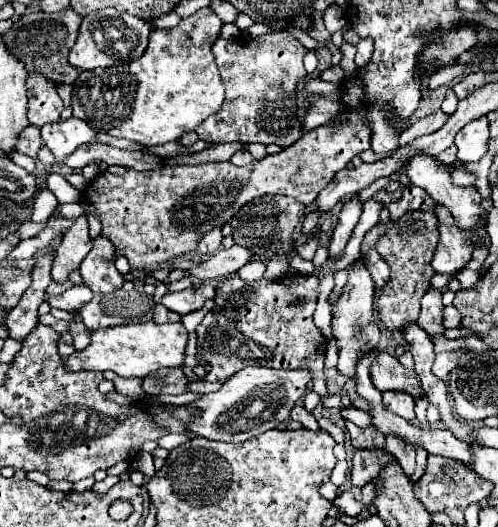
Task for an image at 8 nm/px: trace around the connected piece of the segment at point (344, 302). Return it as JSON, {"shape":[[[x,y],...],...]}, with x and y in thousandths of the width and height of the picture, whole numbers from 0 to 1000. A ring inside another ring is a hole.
{"shape":[[[731,493],[703,497],[699,505],[699,535],[687,546],[679,569],[667,577],[667,634],[679,653],[679,706],[703,721],[715,721],[715,687],[751,668],[763,645],[763,619],[755,607],[755,581],[751,581],[751,531],[731,501]]]}

